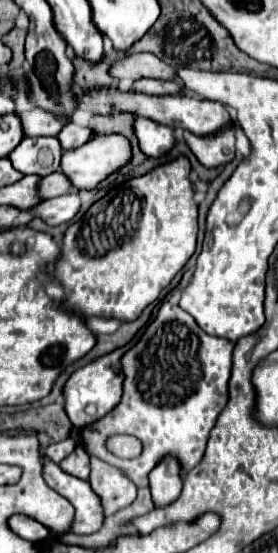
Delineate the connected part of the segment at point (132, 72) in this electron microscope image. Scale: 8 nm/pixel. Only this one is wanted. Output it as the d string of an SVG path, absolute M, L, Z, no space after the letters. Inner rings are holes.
M131 54L123 60L115 62L111 74L123 82L123 86L139 80L139 78L157 78L157 80L179 80L175 78L175 68L155 54Z

